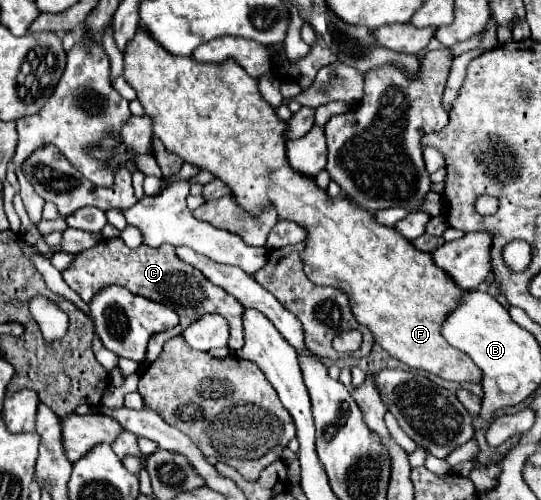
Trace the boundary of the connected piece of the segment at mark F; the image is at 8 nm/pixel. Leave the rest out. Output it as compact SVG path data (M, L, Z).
M138 27L136 37L132 37L132 41L128 41L128 49L124 49L124 79L136 89L138 101L142 103L146 115L154 121L154 135L166 145L168 151L188 163L198 165L200 169L212 171L232 189L232 195L244 209L248 209L248 213L260 213L264 203L270 199L278 211L278 219L290 219L308 229L306 251L302 253L308 279L316 285L332 285L346 291L354 317L372 331L382 349L408 367L424 369L446 381L482 383L482 371L476 363L466 353L450 347L442 337L442 323L452 309L460 305L458 301L464 297L464 289L432 265L430 253L412 249L410 241L396 229L378 225L372 213L358 209L348 197L328 201L326 191L320 191L314 179L296 173L286 159L286 139L282 137L286 127L284 121L280 121L276 111L264 101L256 79L248 77L236 61L224 61L224 65L204 65L200 61L192 61L192 57L172 57L172 53L164 53L164 49L160 49L148 33L140 33Z

